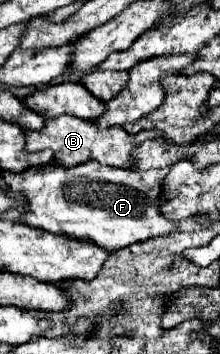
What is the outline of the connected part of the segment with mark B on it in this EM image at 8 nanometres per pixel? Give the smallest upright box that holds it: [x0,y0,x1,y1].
[26,116,160,168]

